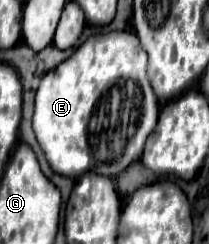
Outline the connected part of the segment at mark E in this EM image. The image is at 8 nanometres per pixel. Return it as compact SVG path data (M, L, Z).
M112 31L86 39L58 69L42 77L36 93L34 133L46 155L50 169L62 177L76 179L82 173L94 171L106 177L120 175L132 161L142 155L146 137L158 121L158 99L146 77L146 51L130 31Z

